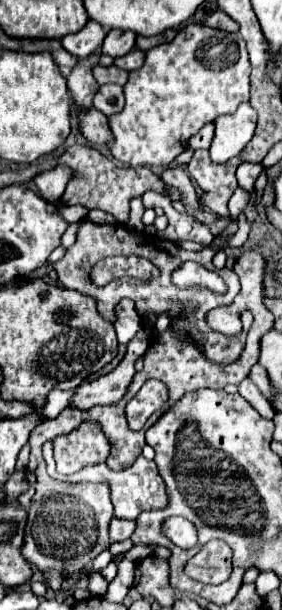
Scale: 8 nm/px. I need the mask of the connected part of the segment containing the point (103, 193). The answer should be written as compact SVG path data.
M75 144L71 146L59 160L57 164L65 164L71 168L73 178L69 180L65 194L61 196L61 202L67 206L75 206L81 204L85 208L101 208L109 214L113 214L117 220L127 220L127 212L129 212L129 202L131 198L143 196L147 190L155 190L163 196L169 196L171 190L165 186L165 182L153 174L147 166L135 166L135 168L119 168L113 166L113 160L105 158L99 150L91 148L91 146L81 146Z

